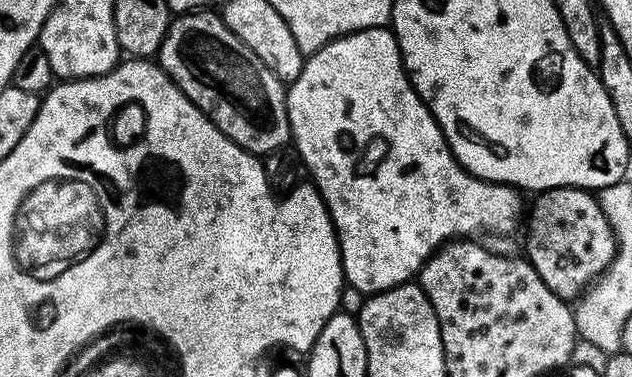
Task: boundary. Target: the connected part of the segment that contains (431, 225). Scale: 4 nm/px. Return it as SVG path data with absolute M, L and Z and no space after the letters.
M389 26L369 27L366 31L356 31L352 35L341 35L339 39L334 39L330 43L325 43L319 51L315 51L313 55L309 56L309 58L303 62L300 77L296 77L296 81L289 84L286 92L286 108L288 109L288 121L290 122L290 133L293 146L296 148L298 154L302 156L302 160L305 161L309 178L312 180L313 186L317 187L322 200L326 202L326 207L330 210L330 220L334 222L334 230L338 233L338 248L342 250L342 274L345 282L360 292L377 293L380 291L387 291L393 287L399 287L401 283L409 283L419 274L419 272L421 272L422 266L430 260L431 255L433 255L442 244L467 237L478 237L481 231L495 231L498 235L506 235L509 231L517 229L518 218L520 218L521 215L523 218L524 203L522 207L522 199L518 196L521 194L519 194L515 188L505 183L487 183L485 179L478 179L475 175L471 175L469 171L464 170L464 168L458 164L456 157L452 153L452 149L446 143L446 138L440 129L440 125L434 119L434 115L431 113L429 107L426 106L426 102L424 102L424 100L414 91L413 85L410 84L410 76L406 73L406 67L402 63L402 54L398 48L398 38L394 36L394 32Z

